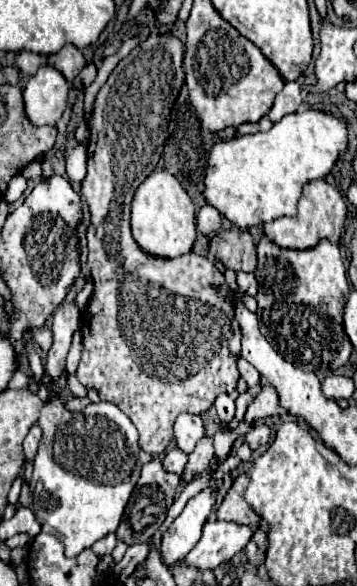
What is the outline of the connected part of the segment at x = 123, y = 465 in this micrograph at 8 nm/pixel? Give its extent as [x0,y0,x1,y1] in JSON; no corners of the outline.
[30,303,142,557]

